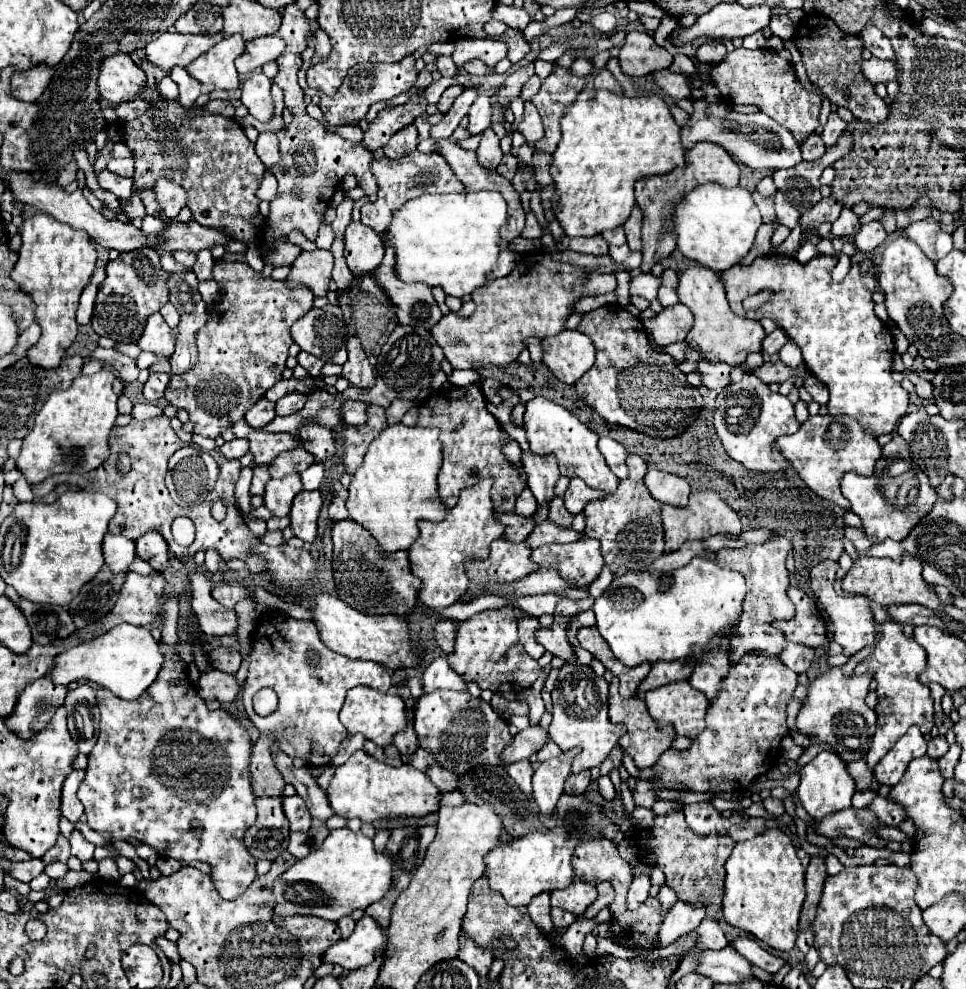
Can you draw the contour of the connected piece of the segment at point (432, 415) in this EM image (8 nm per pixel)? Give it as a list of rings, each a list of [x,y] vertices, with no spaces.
[[[479,381],[469,387],[451,387],[451,389],[431,395],[419,407],[417,425],[441,429],[443,465],[441,465],[437,481],[439,481],[439,497],[445,507],[453,507],[457,503],[461,489],[491,475],[493,477],[491,498],[495,512],[515,509],[515,501],[521,495],[521,491],[527,489],[527,483],[521,479],[519,469],[511,465],[501,453],[503,431],[497,419],[487,411],[487,403],[485,403]]]

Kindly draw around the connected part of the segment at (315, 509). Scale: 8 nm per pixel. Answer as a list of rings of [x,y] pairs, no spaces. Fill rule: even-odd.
[[[301,491],[295,497],[289,517],[291,517],[291,529],[295,537],[299,537],[301,541],[311,543],[317,537],[317,517],[321,503],[323,499],[319,491]]]

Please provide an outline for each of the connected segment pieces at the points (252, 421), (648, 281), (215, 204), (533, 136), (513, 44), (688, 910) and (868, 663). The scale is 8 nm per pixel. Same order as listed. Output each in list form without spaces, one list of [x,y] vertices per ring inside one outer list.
[[[261,397],[247,413],[245,413],[245,421],[253,427],[253,429],[261,429],[265,423],[269,423],[275,417],[275,403],[267,401],[265,397]]]
[[[641,273],[641,275],[637,275],[637,277],[631,279],[631,283],[629,283],[629,293],[631,293],[631,297],[639,295],[639,297],[645,297],[645,299],[653,301],[653,299],[657,297],[659,285],[661,285],[661,279],[659,279],[659,277],[655,277],[655,275],[651,275],[651,273],[649,273],[649,275]]]
[[[143,87],[141,89],[141,95],[139,95],[139,99],[133,99],[133,101],[129,101],[129,103],[121,103],[121,105],[117,105],[115,107],[115,113],[117,113],[117,117],[119,117],[119,131],[125,135],[125,145],[133,151],[133,157],[135,157],[135,185],[133,185],[133,189],[135,191],[145,191],[145,189],[153,189],[155,187],[155,183],[159,181],[159,179],[167,179],[167,181],[173,181],[173,183],[177,183],[177,185],[181,185],[185,191],[187,191],[187,207],[193,211],[193,219],[197,221],[197,223],[201,223],[201,225],[205,225],[205,227],[217,227],[217,229],[223,229],[223,231],[227,231],[233,239],[237,239],[237,241],[243,241],[243,243],[253,243],[255,241],[255,237],[257,237],[257,227],[253,225],[253,217],[257,217],[259,215],[259,199],[257,199],[257,189],[259,189],[259,185],[261,185],[261,181],[263,181],[263,175],[265,175],[265,165],[259,161],[259,157],[255,155],[255,145],[245,137],[245,133],[243,133],[243,129],[241,129],[241,125],[235,121],[235,119],[225,119],[223,115],[213,115],[213,113],[209,113],[209,111],[205,111],[203,107],[197,107],[197,105],[193,105],[193,107],[183,107],[179,101],[167,101],[167,99],[163,99],[161,97],[161,93],[153,87]]]
[[[525,101],[525,115],[523,115],[523,121],[517,125],[517,129],[531,143],[535,143],[543,137],[543,121],[541,121],[541,115],[539,115],[537,107],[533,107],[531,101]]]
[[[503,35],[501,37],[507,45],[509,45],[509,61],[511,63],[517,63],[517,61],[521,61],[529,51],[531,51],[531,47],[529,47],[529,43],[525,43],[523,39],[519,39],[517,35],[509,41],[509,37],[507,35]]]
[[[677,901],[673,909],[669,909],[661,925],[661,931],[659,931],[661,947],[667,947],[677,937],[691,933],[701,923],[703,917],[705,917],[705,907],[689,907],[689,903]]]
[[[895,621],[881,623],[881,639],[871,655],[867,655],[857,667],[857,673],[871,673],[877,681],[877,731],[873,735],[873,745],[865,755],[869,771],[879,763],[879,759],[895,745],[895,741],[907,733],[911,725],[917,725],[921,733],[929,733],[933,727],[933,701],[929,697],[929,687],[917,681],[917,675],[927,667],[925,649],[913,639],[905,637],[901,625]]]

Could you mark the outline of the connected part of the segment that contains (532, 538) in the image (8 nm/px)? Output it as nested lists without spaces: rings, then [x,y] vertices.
[[[545,519],[543,523],[539,523],[533,533],[527,537],[527,545],[531,549],[535,547],[541,547],[541,545],[547,545],[547,543],[571,543],[571,541],[577,541],[581,539],[583,535],[577,533],[573,527],[569,529],[563,529],[563,527],[557,527],[557,523]]]

